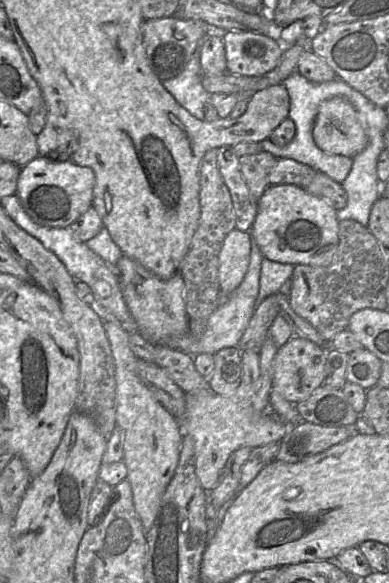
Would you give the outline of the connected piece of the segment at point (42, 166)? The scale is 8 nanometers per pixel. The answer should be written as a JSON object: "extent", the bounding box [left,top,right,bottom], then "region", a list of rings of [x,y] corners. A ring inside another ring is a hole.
{"extent":[16,156,95,228],"region":[[[37,156],[20,169],[16,195],[27,215],[37,224],[68,228],[93,205],[95,174],[90,167]]]}

